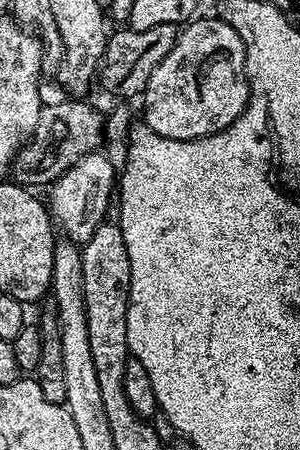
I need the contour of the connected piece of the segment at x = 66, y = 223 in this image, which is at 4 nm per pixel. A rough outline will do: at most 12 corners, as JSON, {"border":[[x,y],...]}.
{"border":[[85,155],[49,184],[65,238],[87,243],[107,218],[116,167]]}

